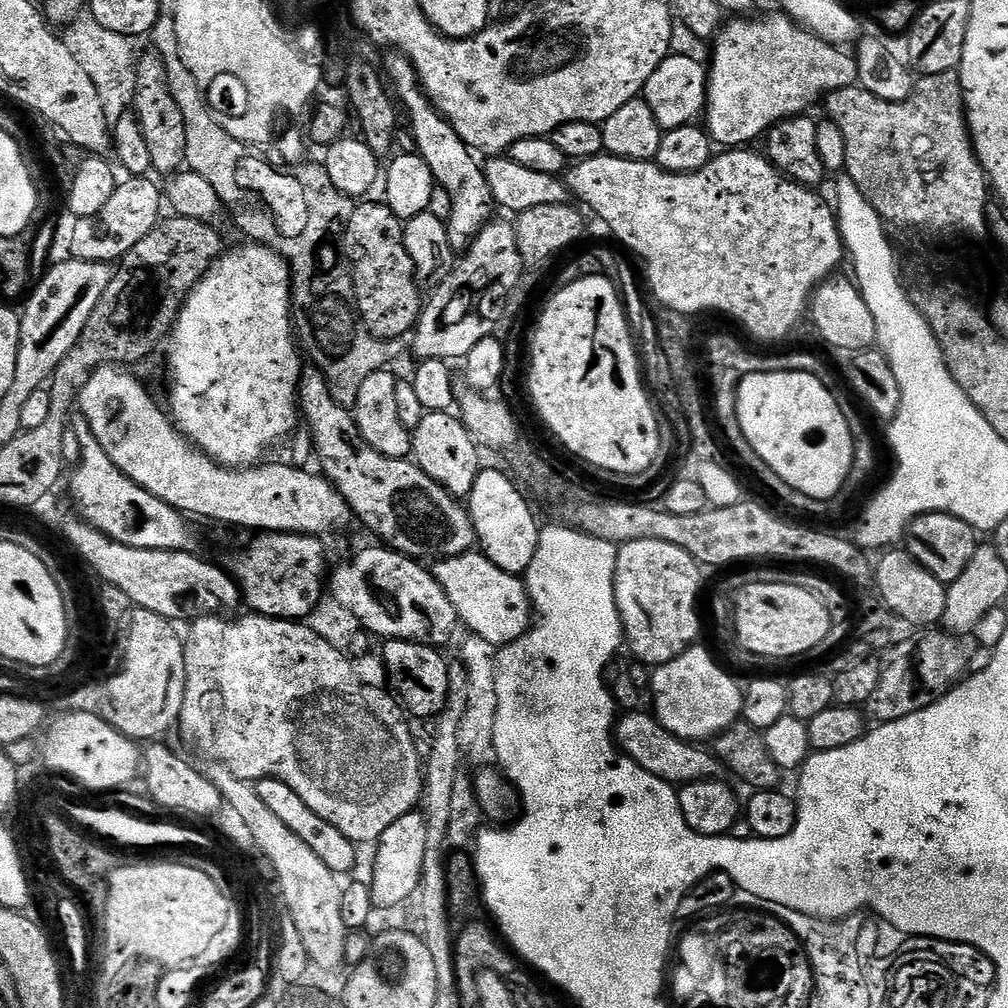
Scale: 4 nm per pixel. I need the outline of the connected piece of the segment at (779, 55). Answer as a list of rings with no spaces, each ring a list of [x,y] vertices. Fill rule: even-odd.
[[[787,15],[780,16],[764,16],[761,20],[752,20],[756,18],[732,18],[723,25],[722,31],[717,35],[714,44],[714,54],[712,56],[712,64],[708,66],[708,88],[707,102],[704,111],[704,124],[709,136],[720,146],[748,146],[751,140],[763,137],[776,124],[780,124],[784,120],[790,120],[793,116],[803,116],[809,111],[811,104],[819,105],[821,101],[827,97],[829,92],[834,90],[842,90],[843,88],[851,88],[857,83],[856,75],[856,57],[849,54],[848,56],[843,47],[826,42],[822,38],[818,38],[813,32],[796,23],[795,20]]]

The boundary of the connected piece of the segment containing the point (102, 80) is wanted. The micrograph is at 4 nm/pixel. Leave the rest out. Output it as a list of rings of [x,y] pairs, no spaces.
[[[91,18],[73,20],[67,32],[66,43],[70,54],[74,54],[82,70],[90,74],[90,82],[94,82],[98,90],[98,98],[102,98],[105,114],[109,121],[115,122],[133,107],[136,98],[138,51],[136,52],[135,46],[132,45],[135,44],[133,37],[114,34],[114,30],[106,30],[106,26]]]

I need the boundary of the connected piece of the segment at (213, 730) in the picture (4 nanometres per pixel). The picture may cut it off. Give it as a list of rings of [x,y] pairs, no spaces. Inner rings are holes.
[[[259,614],[237,615],[235,618],[219,616],[202,616],[198,620],[191,621],[192,628],[186,632],[184,640],[184,657],[186,658],[186,694],[182,702],[182,710],[178,721],[178,732],[185,736],[190,743],[196,744],[196,748],[204,756],[213,756],[215,763],[226,766],[230,774],[234,774],[239,780],[259,782],[261,780],[281,780],[318,818],[330,822],[330,826],[338,826],[346,838],[350,838],[353,844],[377,843],[382,834],[386,834],[387,828],[394,826],[398,818],[413,811],[421,803],[424,788],[424,772],[422,771],[422,752],[416,749],[412,741],[412,732],[408,729],[409,721],[402,711],[395,695],[391,691],[383,692],[372,684],[363,684],[358,673],[352,669],[353,661],[343,651],[335,649],[330,642],[324,640],[315,633],[307,623],[295,620],[278,620],[274,616],[262,616]]]

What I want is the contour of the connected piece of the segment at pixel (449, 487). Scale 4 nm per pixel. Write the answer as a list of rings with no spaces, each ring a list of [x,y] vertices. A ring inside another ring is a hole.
[[[451,411],[425,412],[422,422],[411,429],[411,434],[411,459],[416,465],[430,474],[430,478],[442,485],[452,496],[468,497],[482,467],[482,452],[476,443],[476,437],[469,432],[463,419]]]

